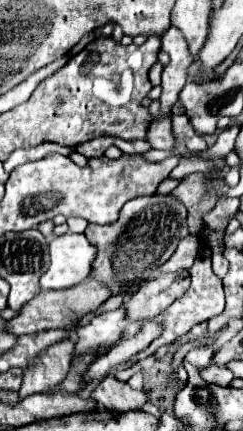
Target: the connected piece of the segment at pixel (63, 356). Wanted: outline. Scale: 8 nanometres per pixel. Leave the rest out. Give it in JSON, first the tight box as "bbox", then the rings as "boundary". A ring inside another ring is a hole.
{"bbox":[19,339,75,399],"boundary":[[[65,339],[63,343],[55,343],[47,355],[35,359],[35,367],[25,369],[23,383],[19,389],[19,399],[25,399],[35,393],[53,393],[57,385],[63,383],[67,373],[71,371],[71,363],[75,357],[75,341]]]}

